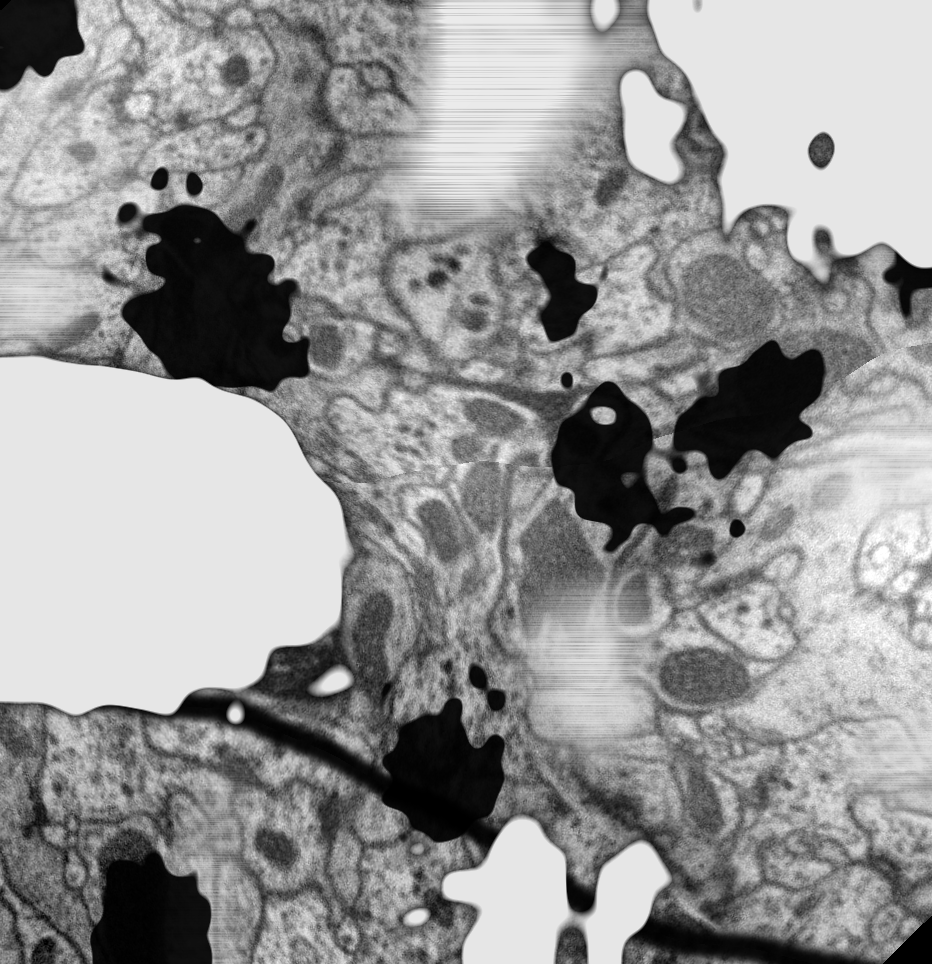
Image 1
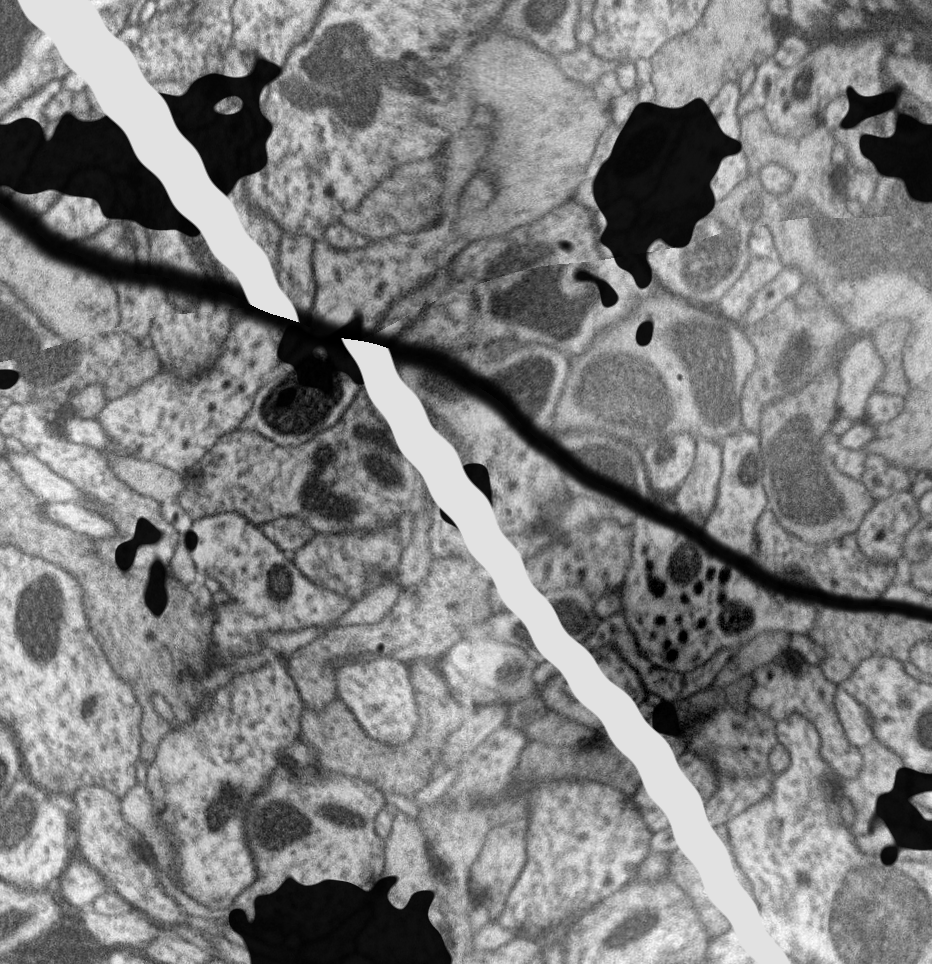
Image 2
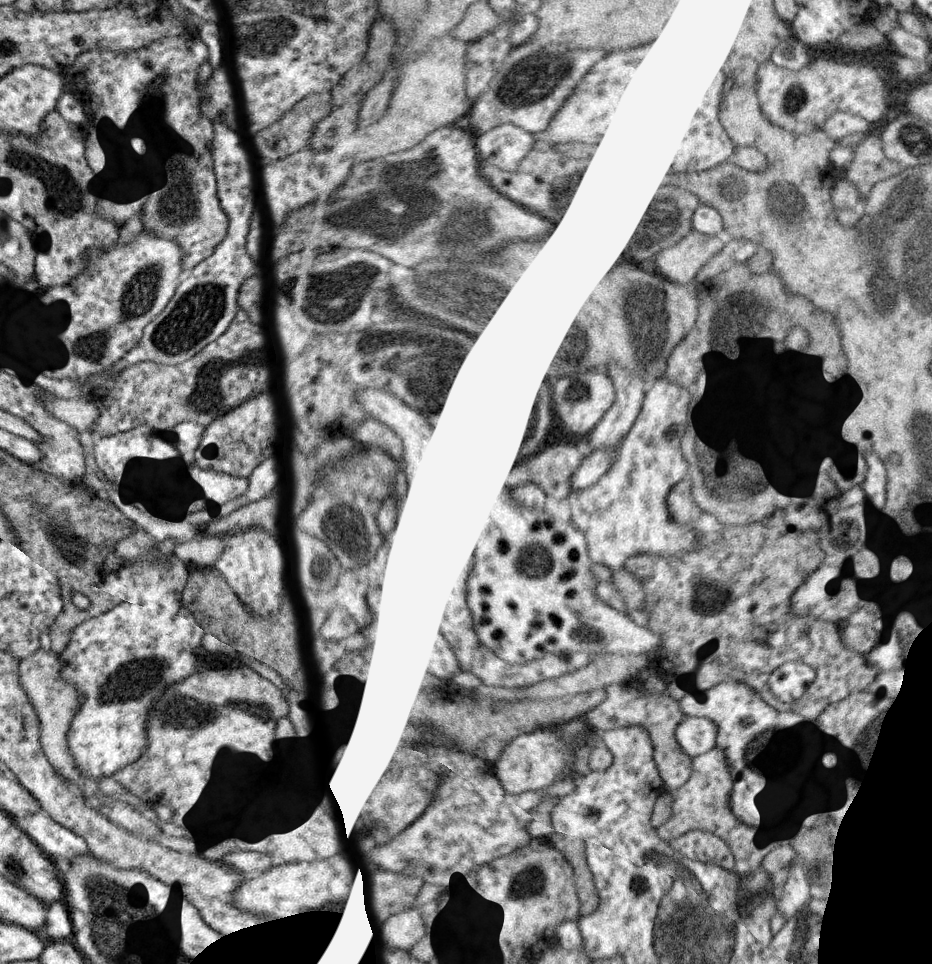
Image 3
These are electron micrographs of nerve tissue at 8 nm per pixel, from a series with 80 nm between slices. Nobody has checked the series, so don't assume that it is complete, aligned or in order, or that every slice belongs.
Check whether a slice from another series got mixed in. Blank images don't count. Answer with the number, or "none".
none

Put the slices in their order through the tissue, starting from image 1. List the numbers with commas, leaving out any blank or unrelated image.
1, 3, 2

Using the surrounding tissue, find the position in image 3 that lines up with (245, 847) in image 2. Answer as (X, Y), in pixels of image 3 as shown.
(129, 727)

